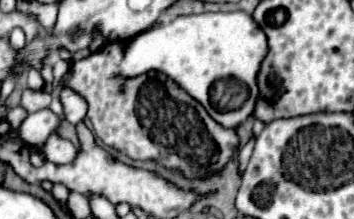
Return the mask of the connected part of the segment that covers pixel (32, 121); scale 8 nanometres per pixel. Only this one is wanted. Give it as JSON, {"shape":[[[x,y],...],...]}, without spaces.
{"shape":[[[42,109],[36,113],[28,113],[28,117],[16,129],[18,139],[26,145],[44,145],[46,139],[56,131],[60,119],[50,111]]]}

